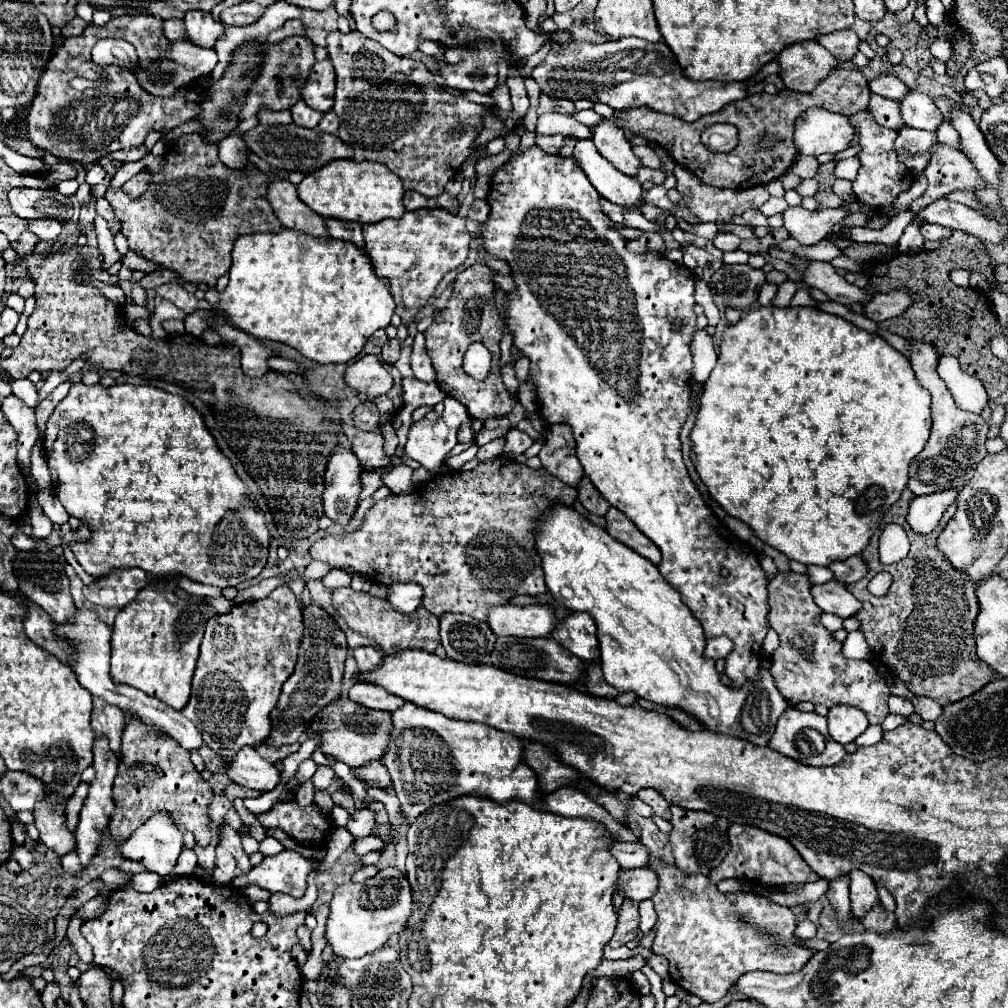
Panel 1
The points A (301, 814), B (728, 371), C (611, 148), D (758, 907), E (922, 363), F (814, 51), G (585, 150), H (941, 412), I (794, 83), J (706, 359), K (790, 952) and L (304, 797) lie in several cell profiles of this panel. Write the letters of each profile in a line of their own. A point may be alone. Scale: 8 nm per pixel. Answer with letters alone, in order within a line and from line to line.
A
B
C
D K
E H
F I
G
J
L

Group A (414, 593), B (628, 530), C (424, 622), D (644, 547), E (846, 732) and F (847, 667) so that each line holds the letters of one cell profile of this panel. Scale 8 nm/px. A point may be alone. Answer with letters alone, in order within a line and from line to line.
A
B D
C
E
F

